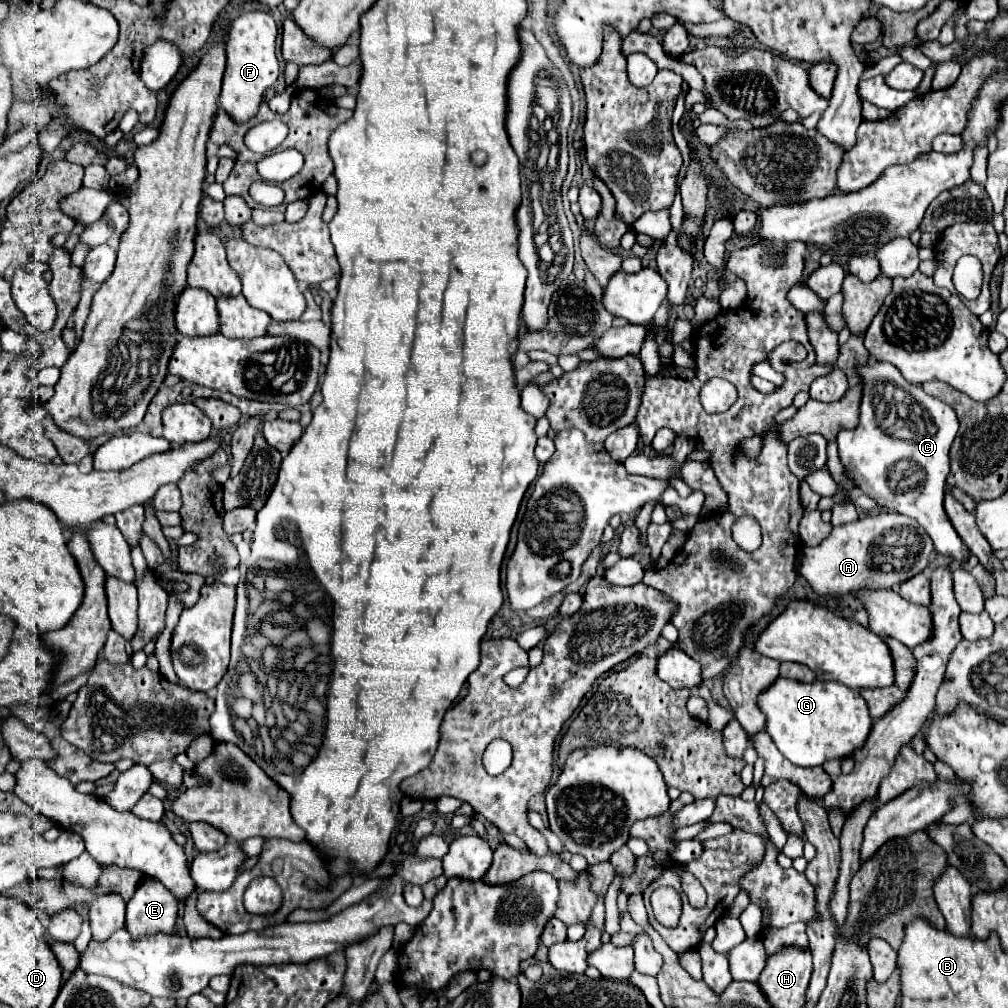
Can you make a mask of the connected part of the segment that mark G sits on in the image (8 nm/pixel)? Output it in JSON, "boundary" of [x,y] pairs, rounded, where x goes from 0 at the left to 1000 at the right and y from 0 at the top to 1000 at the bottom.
{"boundary":[[[773,673],[753,690],[753,702],[761,710],[761,728],[767,732],[773,746],[789,760],[816,760],[824,752],[840,752],[856,742],[866,714],[860,696],[850,685],[828,677],[797,679]]]}

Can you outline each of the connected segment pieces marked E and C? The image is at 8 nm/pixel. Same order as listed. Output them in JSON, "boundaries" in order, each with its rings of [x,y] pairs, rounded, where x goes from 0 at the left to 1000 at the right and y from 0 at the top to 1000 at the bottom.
{"boundaries":[[[[146,871],[126,895],[124,921],[132,931],[154,925],[172,925],[176,905],[178,897],[174,889],[166,885],[158,873]]],[[[862,357],[860,361],[848,361],[848,367],[856,381],[852,421],[846,427],[834,427],[830,431],[832,454],[840,464],[840,470],[844,472],[844,476],[850,480],[852,486],[856,486],[862,494],[870,496],[878,506],[886,506],[902,514],[908,514],[912,522],[918,524],[918,528],[924,532],[928,546],[932,550],[943,552],[945,556],[955,556],[959,544],[955,542],[955,536],[947,528],[936,504],[938,474],[941,470],[941,444],[951,427],[947,407],[938,399],[934,399],[932,395],[922,393],[914,383],[900,379],[894,373],[894,369],[882,359]]]]}

